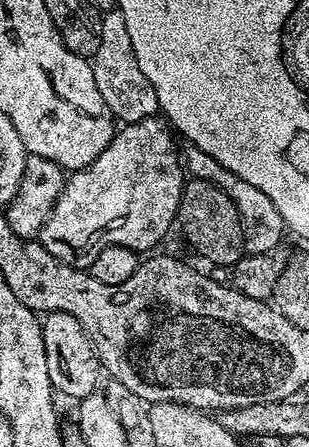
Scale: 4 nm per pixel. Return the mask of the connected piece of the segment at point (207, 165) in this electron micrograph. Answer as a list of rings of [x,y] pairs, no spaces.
[[[182,145],[179,153],[184,169],[192,177],[202,178],[211,184],[215,184],[221,190],[225,190],[227,196],[235,204],[241,221],[241,231],[245,241],[245,254],[274,253],[278,249],[276,246],[280,244],[281,237],[287,234],[287,227],[283,216],[279,216],[279,212],[275,209],[275,204],[271,204],[271,199],[267,197],[267,192],[262,192],[259,188],[247,184],[247,180],[239,180],[239,176],[235,176],[235,172],[223,168],[223,164],[219,164],[219,160],[207,156],[207,152],[203,152],[198,146]]]

